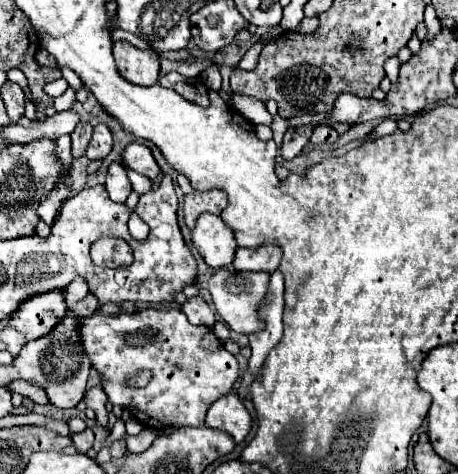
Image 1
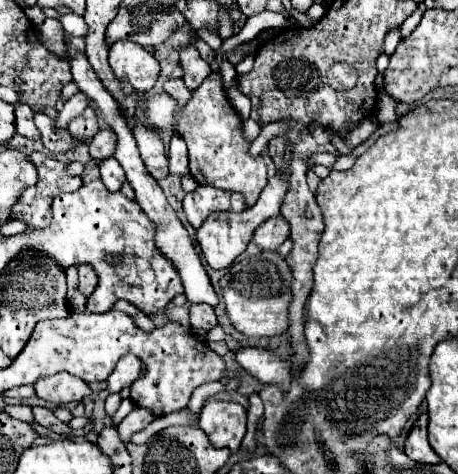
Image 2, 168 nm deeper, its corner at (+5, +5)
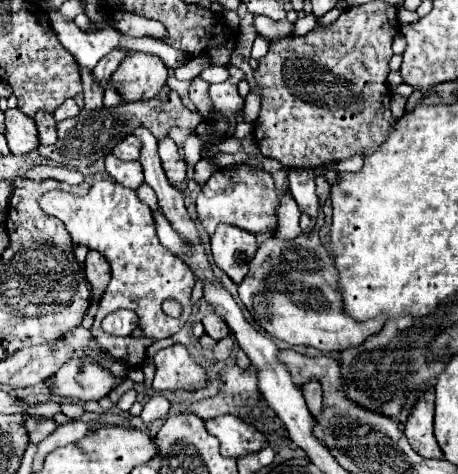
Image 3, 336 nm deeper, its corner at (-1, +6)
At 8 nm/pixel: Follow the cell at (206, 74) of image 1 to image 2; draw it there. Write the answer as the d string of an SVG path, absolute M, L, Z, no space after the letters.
M188 45L188 47L182 47L180 51L180 65L184 69L184 81L190 89L196 89L212 71L210 71L210 65L200 59L198 51L194 49L194 45Z

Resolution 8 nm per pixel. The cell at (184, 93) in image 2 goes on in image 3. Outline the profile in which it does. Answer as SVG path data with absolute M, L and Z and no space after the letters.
M170 90L168 98L160 100L146 100L146 102L128 102L114 108L96 108L96 110L82 110L74 120L64 120L58 124L60 138L54 146L38 146L40 156L50 158L58 164L70 166L70 168L86 168L92 166L96 160L106 158L116 144L120 144L126 136L130 136L136 128L144 126L148 128L158 140L168 136L168 130L172 126L184 126L184 128L196 128L200 124L202 116L198 112L190 112L180 102L180 96Z

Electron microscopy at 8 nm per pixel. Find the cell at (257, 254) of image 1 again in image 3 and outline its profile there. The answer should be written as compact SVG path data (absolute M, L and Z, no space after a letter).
M290 190L280 196L280 206L278 206L278 232L276 238L296 238L302 234L302 228L298 224L300 210L296 200L292 198Z

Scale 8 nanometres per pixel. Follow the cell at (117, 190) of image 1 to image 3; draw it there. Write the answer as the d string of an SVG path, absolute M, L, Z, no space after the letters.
M110 154L106 158L106 172L122 186L128 188L138 188L140 184L144 184L144 172L140 162L124 162L120 158L116 158L114 154Z

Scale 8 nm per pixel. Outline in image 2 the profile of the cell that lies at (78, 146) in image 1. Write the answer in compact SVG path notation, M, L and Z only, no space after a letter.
M86 107L82 115L78 115L78 119L74 119L70 123L70 135L74 139L80 139L80 141L88 141L90 137L94 137L94 133L98 131L98 119L96 119L96 113L92 107Z

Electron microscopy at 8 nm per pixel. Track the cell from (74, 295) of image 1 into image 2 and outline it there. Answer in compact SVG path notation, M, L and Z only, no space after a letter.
M78 265L78 275L80 275L78 291L88 297L94 291L94 287L96 287L98 277L96 277L96 273L94 273L94 269L90 265Z

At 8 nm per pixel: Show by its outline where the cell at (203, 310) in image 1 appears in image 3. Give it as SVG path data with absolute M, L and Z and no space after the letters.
M208 314L208 316L202 320L202 324L204 324L204 328L206 328L206 334L208 334L210 338L214 338L214 340L222 340L222 338L230 336L230 330L228 330L226 322L224 322L220 316L216 316L216 314Z

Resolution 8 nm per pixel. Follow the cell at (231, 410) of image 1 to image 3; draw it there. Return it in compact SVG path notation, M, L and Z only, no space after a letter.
M216 416L206 420L206 428L220 440L220 452L226 458L242 458L252 452L260 452L266 446L266 436L252 424L236 416Z

